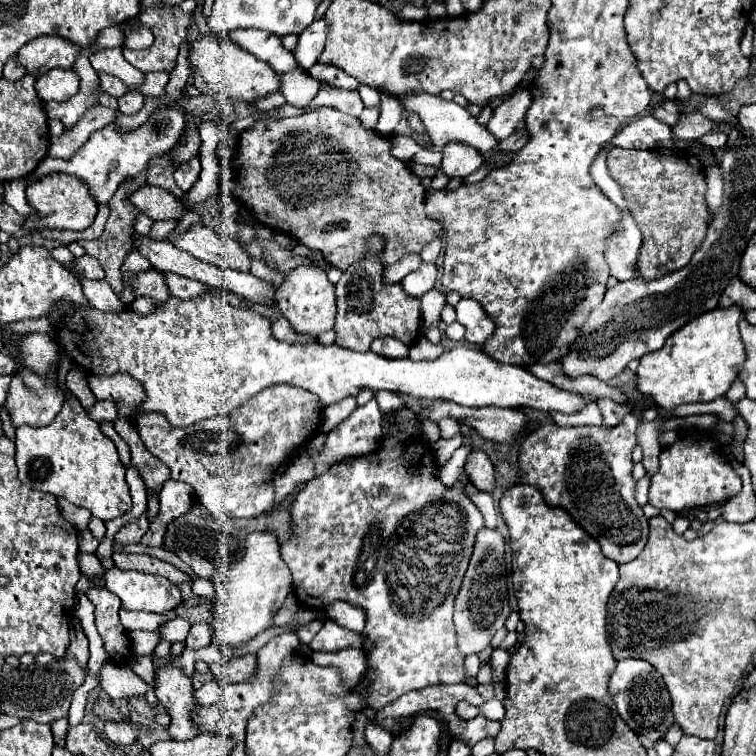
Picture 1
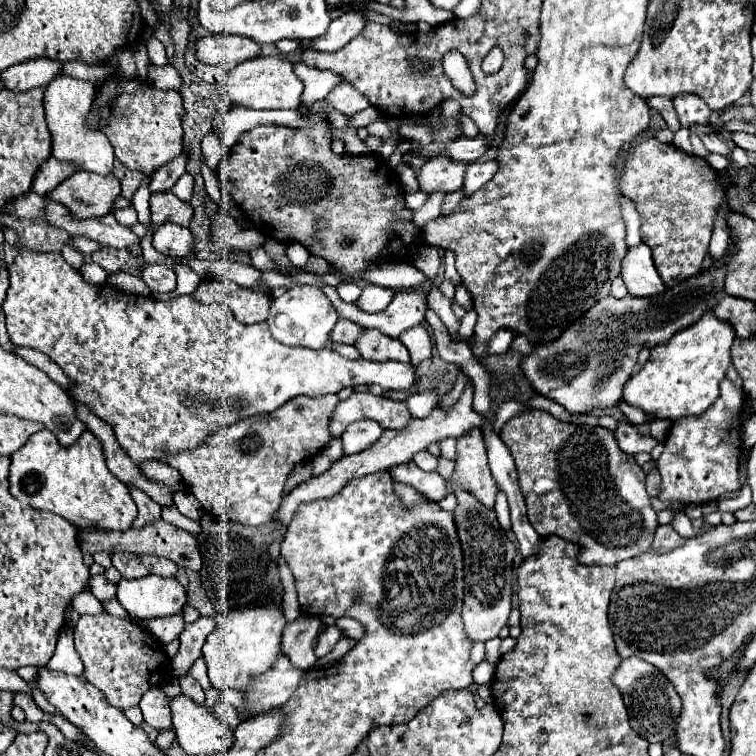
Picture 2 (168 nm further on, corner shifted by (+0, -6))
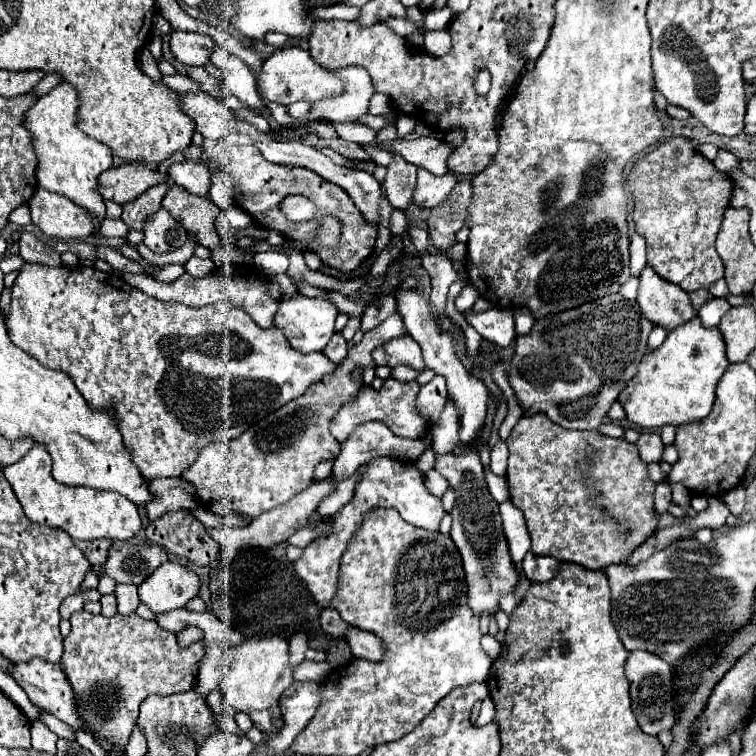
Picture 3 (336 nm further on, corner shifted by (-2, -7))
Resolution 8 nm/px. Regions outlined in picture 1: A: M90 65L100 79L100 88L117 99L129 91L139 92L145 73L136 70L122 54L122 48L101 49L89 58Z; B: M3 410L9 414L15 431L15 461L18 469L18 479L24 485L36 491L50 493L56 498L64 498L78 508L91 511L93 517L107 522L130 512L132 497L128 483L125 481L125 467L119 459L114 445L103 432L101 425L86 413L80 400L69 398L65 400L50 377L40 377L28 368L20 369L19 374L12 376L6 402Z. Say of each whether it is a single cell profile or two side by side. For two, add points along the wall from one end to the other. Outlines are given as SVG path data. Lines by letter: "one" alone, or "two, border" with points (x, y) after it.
A: two, border (97, 74), (102, 71), (113, 74), (129, 90)
B: two, border (64, 399), (61, 408), (49, 424), (39, 426), (22, 424), (16, 429)

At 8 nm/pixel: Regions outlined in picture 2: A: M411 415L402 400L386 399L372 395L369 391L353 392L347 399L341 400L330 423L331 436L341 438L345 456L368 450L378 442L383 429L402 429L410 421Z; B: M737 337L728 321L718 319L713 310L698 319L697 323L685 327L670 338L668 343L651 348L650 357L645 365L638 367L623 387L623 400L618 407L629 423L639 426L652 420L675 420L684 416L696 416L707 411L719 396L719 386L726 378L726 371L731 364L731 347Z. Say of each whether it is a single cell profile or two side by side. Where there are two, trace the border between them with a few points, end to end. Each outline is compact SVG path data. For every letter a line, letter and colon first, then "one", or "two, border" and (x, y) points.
A: two, border (383, 428), (375, 420), (363, 418), (352, 422), (341, 433), (341, 437)
B: two, border (623, 400), (638, 406), (655, 417)

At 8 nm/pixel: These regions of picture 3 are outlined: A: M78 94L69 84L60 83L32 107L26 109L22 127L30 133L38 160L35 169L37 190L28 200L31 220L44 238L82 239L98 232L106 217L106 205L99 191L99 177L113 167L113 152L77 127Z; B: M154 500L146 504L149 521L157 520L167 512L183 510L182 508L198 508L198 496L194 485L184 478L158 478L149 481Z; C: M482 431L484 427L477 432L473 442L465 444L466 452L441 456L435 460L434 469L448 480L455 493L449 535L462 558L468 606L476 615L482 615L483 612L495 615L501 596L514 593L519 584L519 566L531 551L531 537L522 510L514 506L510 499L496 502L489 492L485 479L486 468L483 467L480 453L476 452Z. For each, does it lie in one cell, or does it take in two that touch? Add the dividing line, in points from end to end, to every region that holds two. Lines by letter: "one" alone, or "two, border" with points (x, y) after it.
A: two, border (37, 188), (41, 187), (63, 195), (80, 206), (89, 215), (93, 232)
B: one
C: two, border (499, 503), (498, 511), (509, 558), (518, 566)

